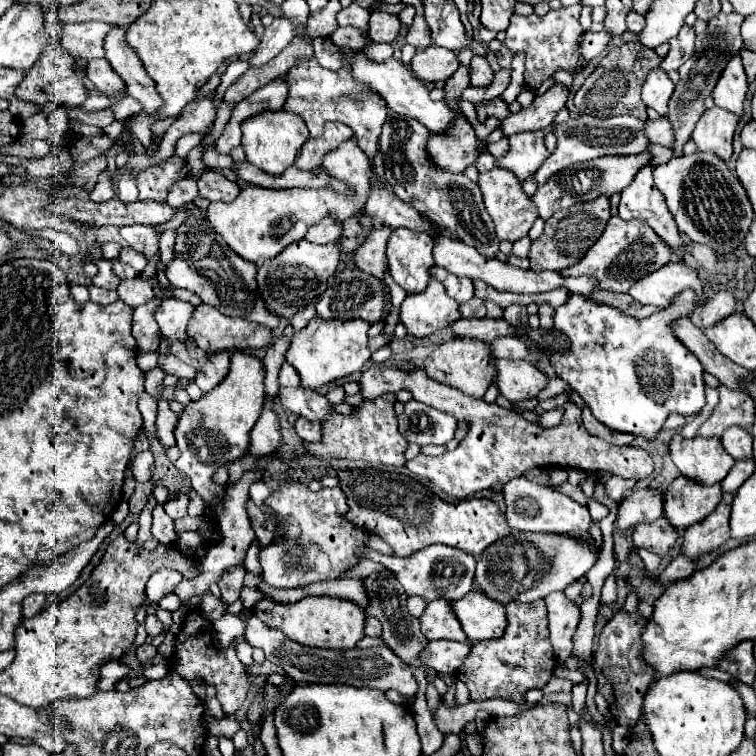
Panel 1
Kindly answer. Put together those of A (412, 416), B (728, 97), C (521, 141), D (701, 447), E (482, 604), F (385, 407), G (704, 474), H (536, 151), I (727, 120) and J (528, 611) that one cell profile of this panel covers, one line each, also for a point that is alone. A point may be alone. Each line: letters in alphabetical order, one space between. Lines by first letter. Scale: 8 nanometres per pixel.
A
B
C H
D G
E
F
I
J

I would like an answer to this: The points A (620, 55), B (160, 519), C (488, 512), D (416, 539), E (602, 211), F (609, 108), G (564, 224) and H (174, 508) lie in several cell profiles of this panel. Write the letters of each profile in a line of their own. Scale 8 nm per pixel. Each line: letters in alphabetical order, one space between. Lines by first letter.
A F
B
C D
E G
H

